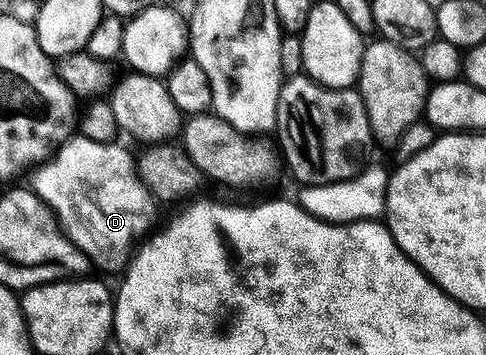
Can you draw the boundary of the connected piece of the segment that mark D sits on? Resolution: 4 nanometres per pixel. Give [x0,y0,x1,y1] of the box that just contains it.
[34,136,157,274]

